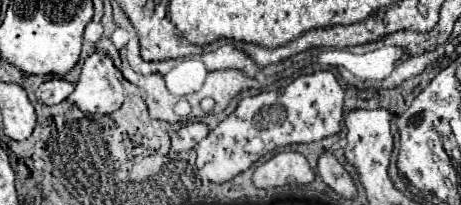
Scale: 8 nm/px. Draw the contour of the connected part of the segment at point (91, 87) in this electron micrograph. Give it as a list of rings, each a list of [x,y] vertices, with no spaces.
[[[94,52],[86,58],[80,80],[68,96],[68,102],[90,114],[112,114],[122,106],[124,92],[110,56]]]

